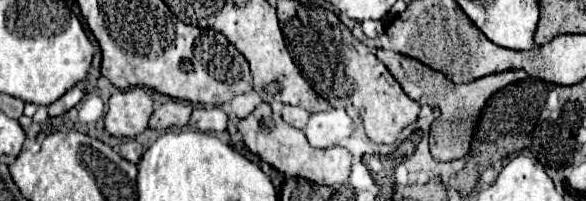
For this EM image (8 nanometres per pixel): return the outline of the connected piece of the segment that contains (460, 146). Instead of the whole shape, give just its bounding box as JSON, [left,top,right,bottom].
[377,49,527,161]

